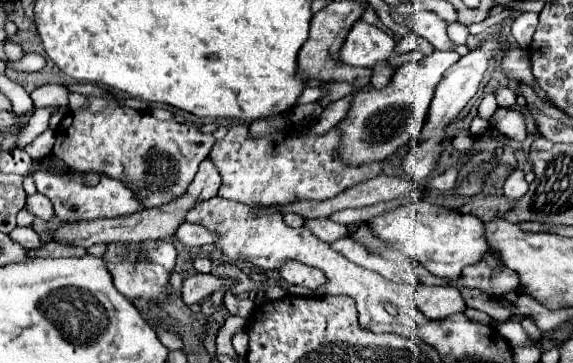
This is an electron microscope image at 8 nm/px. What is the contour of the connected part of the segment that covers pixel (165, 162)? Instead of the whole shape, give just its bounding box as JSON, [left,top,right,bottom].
[53,96,213,208]

